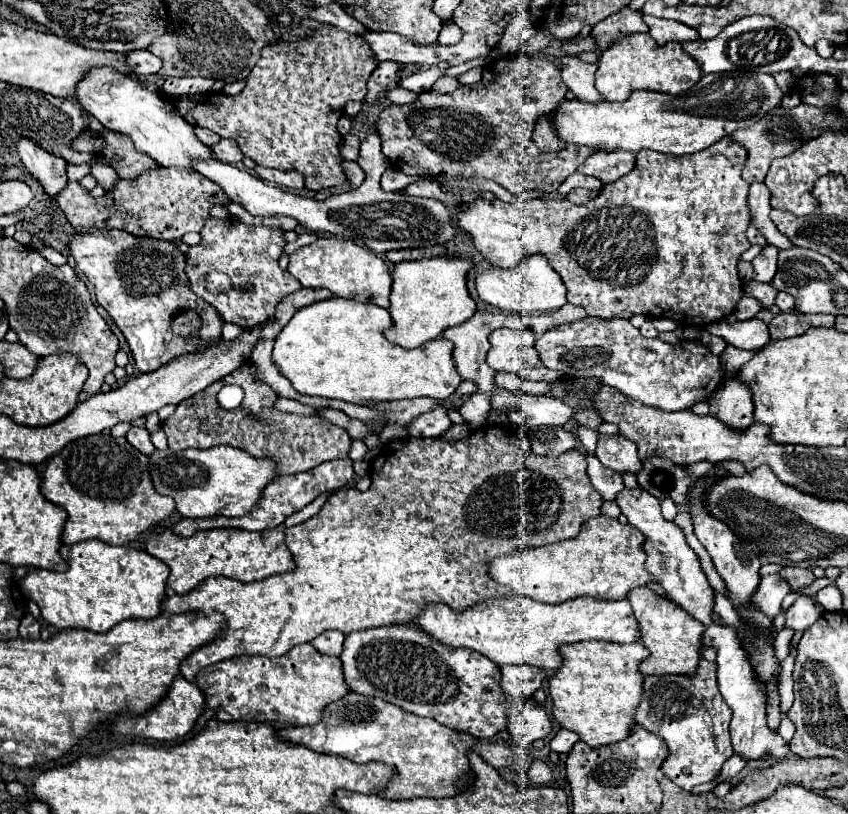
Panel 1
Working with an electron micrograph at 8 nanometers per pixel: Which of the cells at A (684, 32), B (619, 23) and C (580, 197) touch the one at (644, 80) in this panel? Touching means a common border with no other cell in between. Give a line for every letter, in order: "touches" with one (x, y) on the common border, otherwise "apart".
A: touches (665, 43)
B: touches (620, 38)
C: apart

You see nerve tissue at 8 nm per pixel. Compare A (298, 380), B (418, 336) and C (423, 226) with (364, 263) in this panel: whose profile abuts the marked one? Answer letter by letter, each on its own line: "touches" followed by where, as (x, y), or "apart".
A: touches (347, 298)
B: touches (390, 291)
C: touches (352, 241)

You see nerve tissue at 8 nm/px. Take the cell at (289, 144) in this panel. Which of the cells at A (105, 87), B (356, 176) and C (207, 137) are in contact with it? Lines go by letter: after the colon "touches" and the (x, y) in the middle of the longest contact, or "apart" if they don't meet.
A: touches (180, 115)
B: touches (344, 171)
C: touches (209, 129)

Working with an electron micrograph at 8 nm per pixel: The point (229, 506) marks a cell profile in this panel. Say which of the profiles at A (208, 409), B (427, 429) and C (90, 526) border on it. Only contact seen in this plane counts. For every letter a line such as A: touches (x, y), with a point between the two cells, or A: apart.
A: touches (234, 447)
B: apart
C: touches (154, 486)

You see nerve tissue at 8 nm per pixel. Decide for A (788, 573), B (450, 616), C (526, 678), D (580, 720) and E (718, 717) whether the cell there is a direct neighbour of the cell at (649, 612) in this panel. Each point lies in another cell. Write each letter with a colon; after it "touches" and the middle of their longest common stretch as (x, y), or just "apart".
A: apart
B: touches (635, 618)
C: apart
D: touches (646, 658)
E: touches (676, 674)

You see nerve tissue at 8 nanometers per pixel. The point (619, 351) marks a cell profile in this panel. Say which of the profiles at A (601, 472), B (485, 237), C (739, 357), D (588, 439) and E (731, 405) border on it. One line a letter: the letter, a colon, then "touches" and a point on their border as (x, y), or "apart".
A: apart
B: touches (607, 318)
C: touches (721, 366)
D: apart
E: touches (716, 387)

